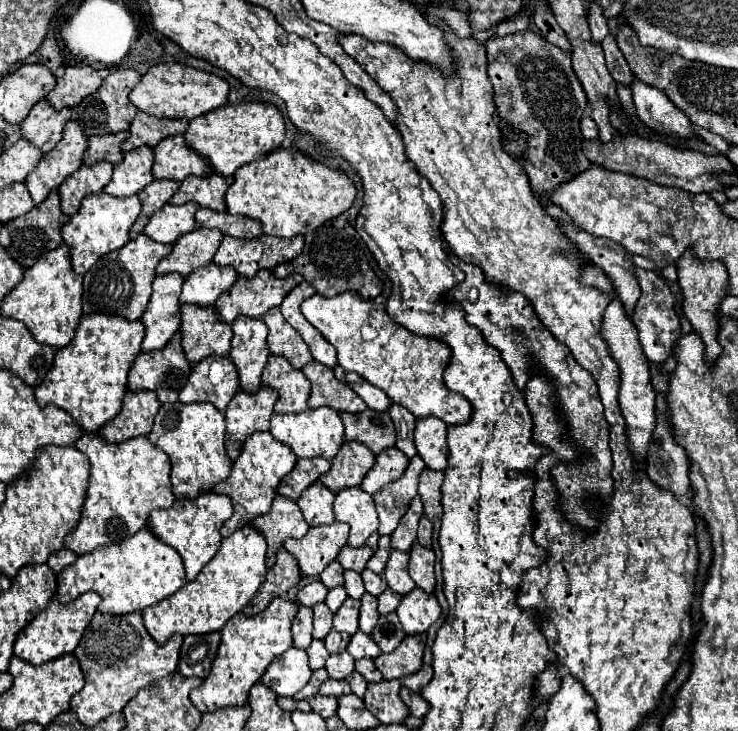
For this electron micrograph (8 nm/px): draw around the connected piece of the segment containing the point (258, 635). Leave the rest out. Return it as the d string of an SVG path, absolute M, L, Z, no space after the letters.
M275 597L257 615L247 617L243 613L237 613L235 617L231 617L231 621L225 623L221 631L221 645L211 665L209 677L203 681L203 685L191 691L193 705L201 713L207 713L207 711L217 711L221 707L247 703L249 689L261 679L269 663L281 653L285 653L289 647L293 647L291 623L295 615L297 615L297 601Z

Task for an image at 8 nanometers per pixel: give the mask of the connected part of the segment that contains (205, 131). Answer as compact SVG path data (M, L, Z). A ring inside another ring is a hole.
M249 101L237 105L223 105L205 115L199 115L189 121L187 143L195 149L201 157L205 157L217 173L233 175L241 165L255 161L257 157L277 149L285 139L285 123L281 111L273 103L265 101Z

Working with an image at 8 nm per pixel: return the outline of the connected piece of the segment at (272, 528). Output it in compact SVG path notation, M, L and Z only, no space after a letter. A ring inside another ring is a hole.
M275 495L271 511L255 517L251 521L251 525L257 527L267 539L267 545L269 545L267 567L273 565L275 555L283 547L283 541L287 537L301 539L309 529L307 521L303 519L303 513L301 513L299 505L295 501L283 497L283 495Z

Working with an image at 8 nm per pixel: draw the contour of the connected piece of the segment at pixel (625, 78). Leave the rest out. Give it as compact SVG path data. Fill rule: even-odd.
M607 35L605 41L601 43L603 51L605 51L605 63L607 63L607 69L611 73L611 77L619 83L619 85L625 85L625 87L631 87L631 81L633 81L633 75L631 75L631 69L623 57L623 53L619 51L617 43L615 43L615 37L613 35Z

